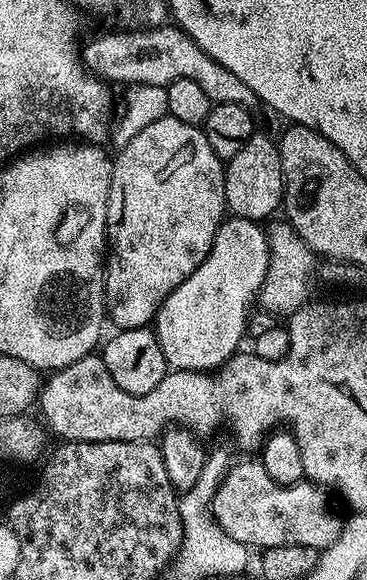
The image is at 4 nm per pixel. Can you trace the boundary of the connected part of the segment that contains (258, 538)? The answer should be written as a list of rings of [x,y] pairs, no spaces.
[[[256,459],[245,460],[242,464],[234,463],[228,474],[221,479],[221,484],[213,495],[211,511],[217,525],[236,544],[246,546],[254,544],[257,550],[274,548],[283,544],[324,550],[337,539],[339,531],[339,520],[333,517],[333,512],[329,509],[329,500],[325,495],[327,495],[327,492],[322,485],[314,484],[305,478],[302,478],[298,484],[279,485],[275,482],[275,478],[271,478],[271,474],[267,474],[265,467]]]

